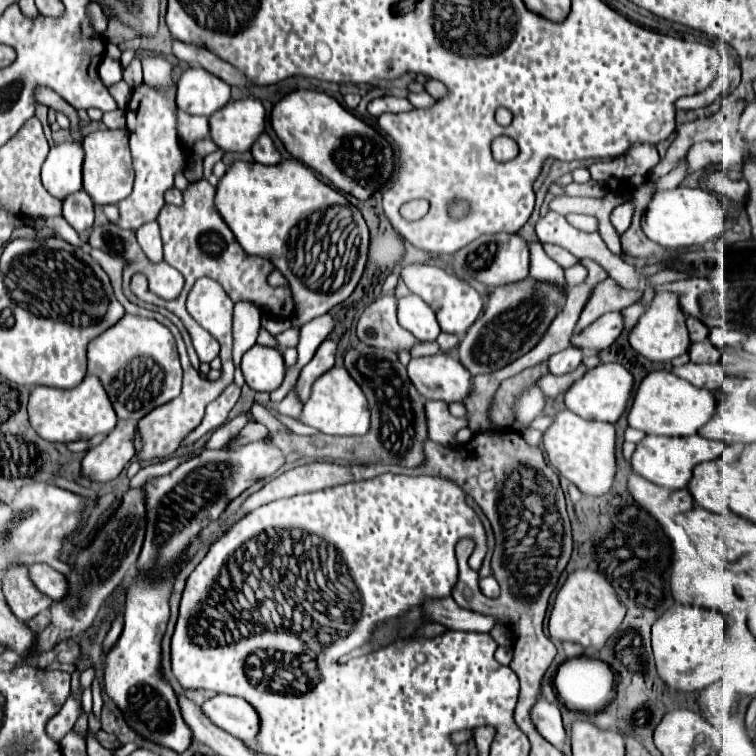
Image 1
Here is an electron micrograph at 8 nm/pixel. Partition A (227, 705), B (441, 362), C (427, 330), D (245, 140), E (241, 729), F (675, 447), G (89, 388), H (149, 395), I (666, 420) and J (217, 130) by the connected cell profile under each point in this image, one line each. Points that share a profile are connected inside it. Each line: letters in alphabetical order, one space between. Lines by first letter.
A E
B
C
D J
F
G
H
I

